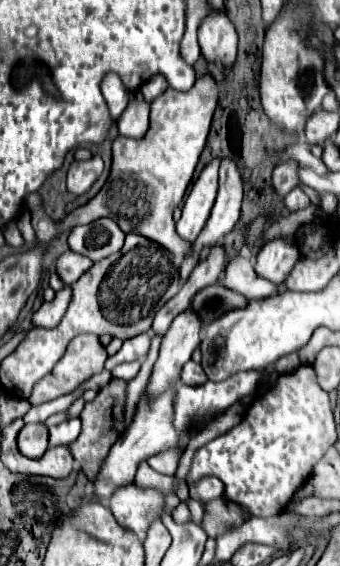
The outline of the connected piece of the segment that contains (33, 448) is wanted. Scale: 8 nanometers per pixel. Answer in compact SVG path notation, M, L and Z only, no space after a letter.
M26 424L18 434L18 450L28 458L40 458L48 448L48 428L44 424Z

